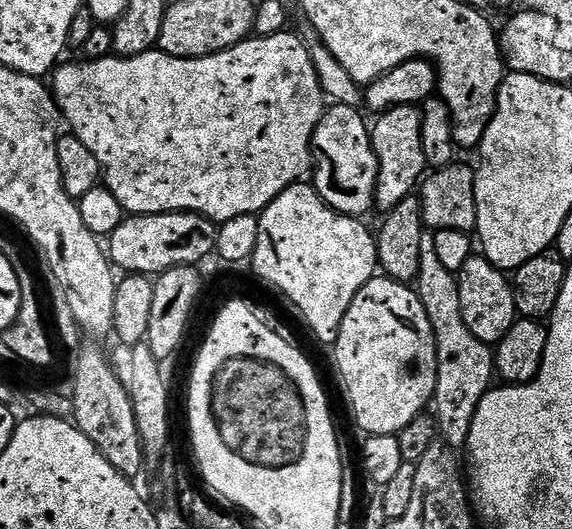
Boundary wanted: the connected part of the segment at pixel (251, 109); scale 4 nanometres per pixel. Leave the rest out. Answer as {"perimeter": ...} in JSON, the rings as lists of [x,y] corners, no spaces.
{"perimeter":[[[288,33],[249,36],[229,50],[205,58],[175,58],[157,48],[133,58],[109,56],[93,62],[65,61],[57,65],[51,75],[50,89],[57,106],[60,107],[63,121],[67,125],[68,122],[72,125],[71,133],[78,140],[82,140],[82,144],[86,144],[86,148],[90,148],[94,156],[98,156],[103,185],[107,186],[109,192],[122,203],[129,215],[183,212],[200,214],[214,223],[221,224],[247,214],[259,215],[260,211],[266,209],[287,186],[291,186],[303,175],[300,173],[303,172],[307,162],[309,165],[312,137],[324,115],[326,99],[322,84],[318,80],[318,72],[314,72],[314,62],[310,60],[305,39],[302,40],[298,35]]]}

